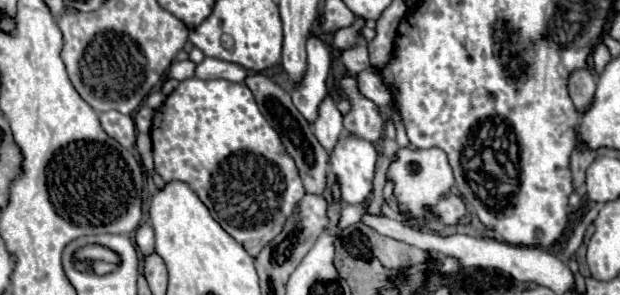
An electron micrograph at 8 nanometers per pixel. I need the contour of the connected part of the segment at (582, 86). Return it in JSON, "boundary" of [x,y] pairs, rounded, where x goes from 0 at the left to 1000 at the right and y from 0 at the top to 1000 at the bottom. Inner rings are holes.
{"boundary":[[[939,234],[926,254],[919,254],[916,275],[916,308],[919,308],[919,336],[929,356],[932,383],[942,383],[955,349],[958,349],[958,308],[961,308],[961,275],[952,254],[948,234]]]}

